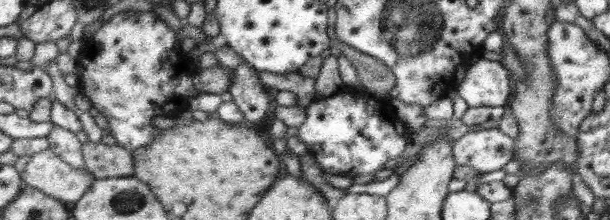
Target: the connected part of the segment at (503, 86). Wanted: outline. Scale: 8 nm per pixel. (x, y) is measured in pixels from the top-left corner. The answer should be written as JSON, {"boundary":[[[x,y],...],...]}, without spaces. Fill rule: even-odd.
{"boundary":[[[480,57],[462,72],[456,92],[469,107],[505,107],[512,87],[501,62]]]}

